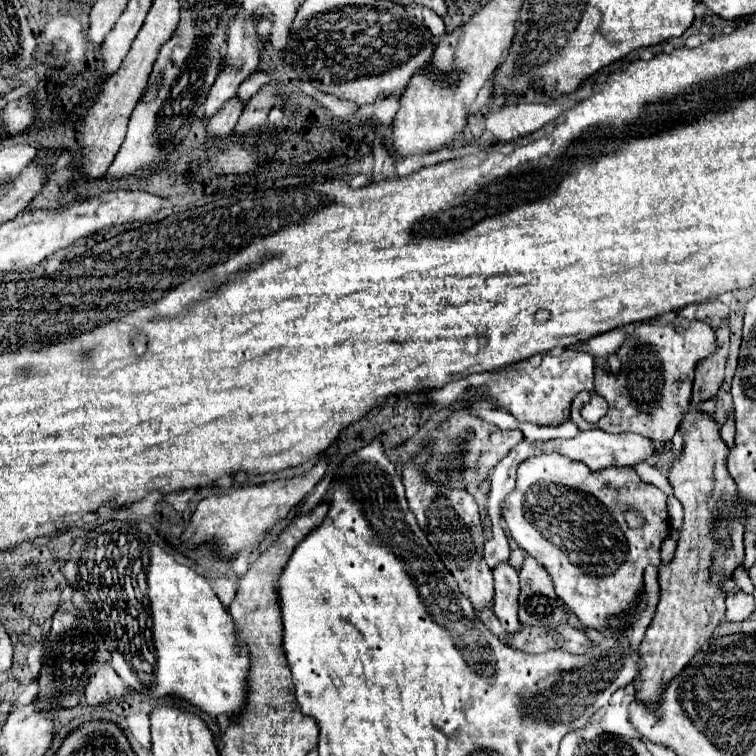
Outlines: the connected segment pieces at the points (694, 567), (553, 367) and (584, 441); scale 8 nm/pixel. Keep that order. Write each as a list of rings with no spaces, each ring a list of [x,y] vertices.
[[[696,404],[682,420],[684,450],[672,464],[668,480],[674,496],[684,506],[684,530],[680,532],[676,556],[670,564],[658,566],[660,572],[660,602],[650,628],[640,644],[640,672],[636,700],[654,708],[666,690],[666,684],[686,668],[696,652],[712,638],[718,624],[725,620],[725,598],[722,582],[732,576],[738,564],[744,562],[744,526],[738,518],[730,522],[730,548],[714,540],[714,522],[720,518],[722,508],[736,504],[736,484],[726,468],[726,444],[720,438],[720,426],[710,414],[700,414]]]
[[[570,348],[558,352],[556,356],[554,354],[544,356],[544,360],[538,368],[528,368],[522,374],[502,372],[496,382],[482,386],[482,388],[474,388],[474,390],[480,396],[490,398],[498,408],[508,410],[516,420],[540,424],[540,426],[554,426],[554,424],[568,420],[570,402],[582,390],[588,390],[592,394],[590,404],[586,404],[582,410],[582,416],[588,422],[594,424],[608,412],[606,400],[594,392],[594,358],[588,352],[576,352]]]
[[[588,430],[580,432],[576,438],[570,440],[558,440],[558,452],[568,456],[570,460],[584,462],[592,470],[602,470],[610,466],[636,466],[656,454],[658,446],[652,440],[646,440],[644,436],[632,434],[632,432],[622,432],[622,434],[608,434],[604,430]]]

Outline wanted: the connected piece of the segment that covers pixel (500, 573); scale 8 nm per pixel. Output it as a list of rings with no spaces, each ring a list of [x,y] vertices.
[[[498,564],[494,568],[494,582],[496,582],[496,598],[494,598],[494,614],[500,620],[504,632],[512,636],[520,632],[518,622],[518,572],[508,564]]]

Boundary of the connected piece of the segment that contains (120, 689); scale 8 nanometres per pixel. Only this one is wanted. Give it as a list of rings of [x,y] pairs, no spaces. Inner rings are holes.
[[[104,664],[94,676],[90,676],[88,688],[84,692],[84,700],[88,706],[106,704],[112,698],[124,698],[128,688],[122,684],[120,676],[112,670],[110,664]]]

